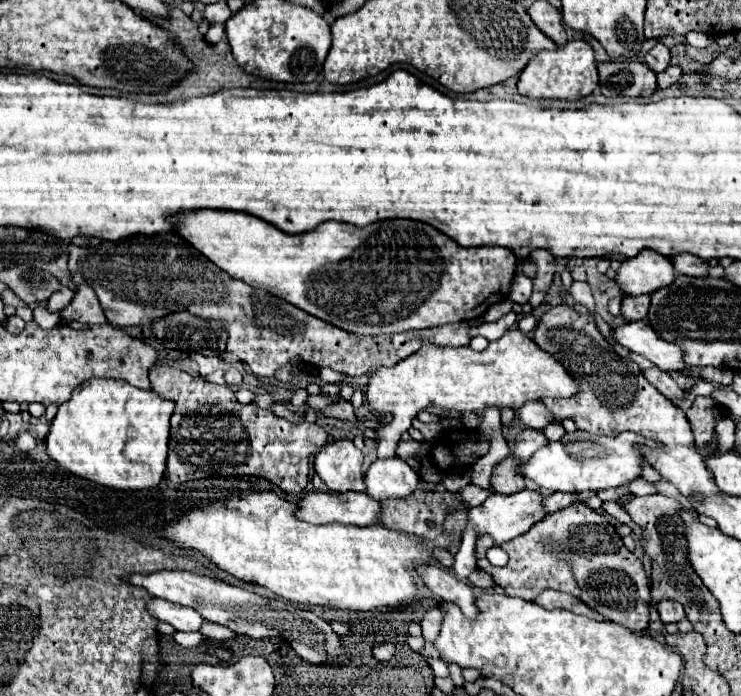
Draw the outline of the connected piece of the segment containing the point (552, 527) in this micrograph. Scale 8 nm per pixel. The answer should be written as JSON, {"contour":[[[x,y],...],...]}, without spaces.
{"contour":[[[572,502],[566,508],[548,514],[542,522],[534,524],[526,534],[500,544],[500,548],[510,556],[508,564],[502,568],[492,566],[486,558],[486,550],[494,546],[492,536],[480,536],[476,540],[478,568],[488,572],[494,578],[494,582],[504,588],[508,596],[518,596],[526,602],[534,602],[536,596],[540,594],[540,588],[520,588],[520,552],[524,552],[528,544],[540,544],[544,552],[552,552],[552,556],[556,556],[560,564],[568,564],[568,568],[572,568],[572,580],[576,580],[576,588],[580,588],[580,600],[586,602],[590,608],[594,608],[608,620],[630,628],[632,632],[644,632],[648,628],[650,590],[644,566],[622,544],[622,538],[602,512],[590,510],[584,502]]]}

